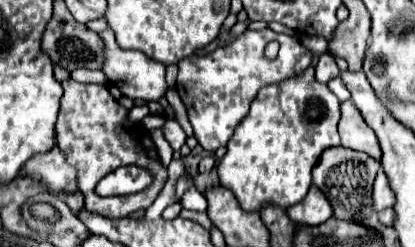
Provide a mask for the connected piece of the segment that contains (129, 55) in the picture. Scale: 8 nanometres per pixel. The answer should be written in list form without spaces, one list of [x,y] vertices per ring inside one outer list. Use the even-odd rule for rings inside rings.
[[[106,29],[104,33],[100,33],[100,37],[104,39],[104,45],[106,45],[106,61],[104,61],[102,71],[108,75],[110,83],[122,91],[122,95],[126,95],[130,99],[144,99],[144,101],[158,101],[166,95],[166,89],[168,89],[168,85],[164,81],[166,67],[162,63],[156,63],[154,59],[140,55],[140,51],[120,49],[114,39],[112,29]]]

